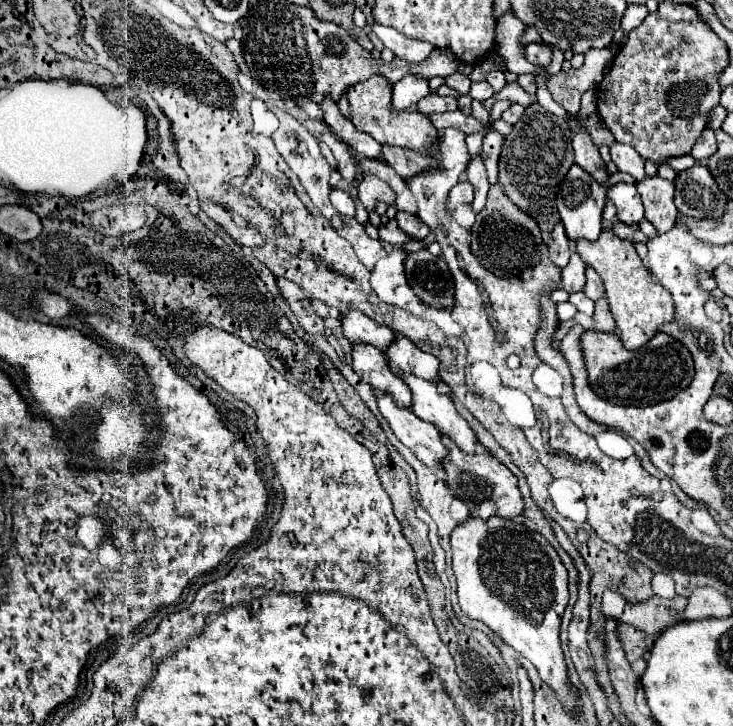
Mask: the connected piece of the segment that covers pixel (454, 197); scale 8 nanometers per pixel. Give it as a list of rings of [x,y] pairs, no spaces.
[[[460,182],[460,184],[456,184],[456,186],[450,190],[450,194],[448,194],[446,212],[452,214],[458,204],[470,204],[472,200],[474,200],[474,194],[472,194],[470,182]]]

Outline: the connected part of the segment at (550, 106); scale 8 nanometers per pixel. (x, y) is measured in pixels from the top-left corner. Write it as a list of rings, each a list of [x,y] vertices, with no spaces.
[[[536,76],[538,78],[538,84],[542,84],[542,88],[538,88],[538,92],[536,92],[536,98],[538,98],[538,104],[542,106],[542,108],[546,108],[548,112],[552,112],[552,114],[556,114],[556,116],[562,116],[562,118],[566,118],[566,122],[570,120],[568,116],[568,112],[562,108],[562,106],[558,106],[552,98],[550,98],[550,94],[548,94],[548,88],[546,88],[546,82],[544,82],[544,78],[540,78],[540,76]]]

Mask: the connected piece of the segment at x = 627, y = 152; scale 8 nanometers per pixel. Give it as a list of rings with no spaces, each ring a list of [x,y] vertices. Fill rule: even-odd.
[[[614,142],[614,144],[610,146],[610,156],[612,156],[612,162],[616,164],[616,168],[618,168],[620,172],[630,174],[636,182],[646,180],[644,158],[640,158],[640,154],[638,154],[632,146]]]

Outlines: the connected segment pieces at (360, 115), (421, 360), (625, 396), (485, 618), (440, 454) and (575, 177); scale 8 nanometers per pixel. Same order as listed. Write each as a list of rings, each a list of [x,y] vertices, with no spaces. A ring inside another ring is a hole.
[[[374,74],[366,82],[358,82],[348,88],[346,96],[350,102],[350,118],[354,126],[366,134],[370,134],[380,144],[402,146],[416,152],[426,152],[430,144],[436,142],[436,128],[432,126],[430,118],[422,116],[418,110],[404,110],[404,112],[390,112],[390,80],[382,74]]]
[[[396,334],[396,342],[386,350],[386,360],[394,374],[412,372],[430,382],[438,380],[438,360],[416,348],[404,334]]]
[[[584,332],[580,338],[584,364],[588,372],[588,384],[596,396],[606,402],[620,406],[652,406],[654,402],[664,402],[674,398],[676,392],[686,388],[694,376],[694,364],[690,352],[668,334],[658,332],[646,348],[628,352],[620,338],[604,332]],[[662,396],[662,398],[660,398]]]
[[[468,518],[450,534],[452,570],[458,584],[458,602],[466,616],[490,626],[506,644],[528,658],[540,678],[558,694],[566,710],[576,710],[576,692],[568,682],[558,632],[568,604],[568,572],[556,550],[542,534],[528,530],[520,520]]]
[[[376,392],[376,400],[380,414],[388,420],[398,440],[408,446],[420,462],[438,468],[446,456],[446,448],[440,442],[440,430],[418,418],[410,408],[400,408],[390,394]]]
[[[572,166],[564,178],[564,182],[560,184],[560,194],[556,198],[556,206],[558,206],[558,214],[562,218],[562,224],[566,228],[566,236],[570,242],[576,242],[580,238],[594,242],[600,232],[602,232],[602,210],[604,210],[604,202],[606,202],[606,188],[596,182],[588,172],[580,170],[580,166]]]

